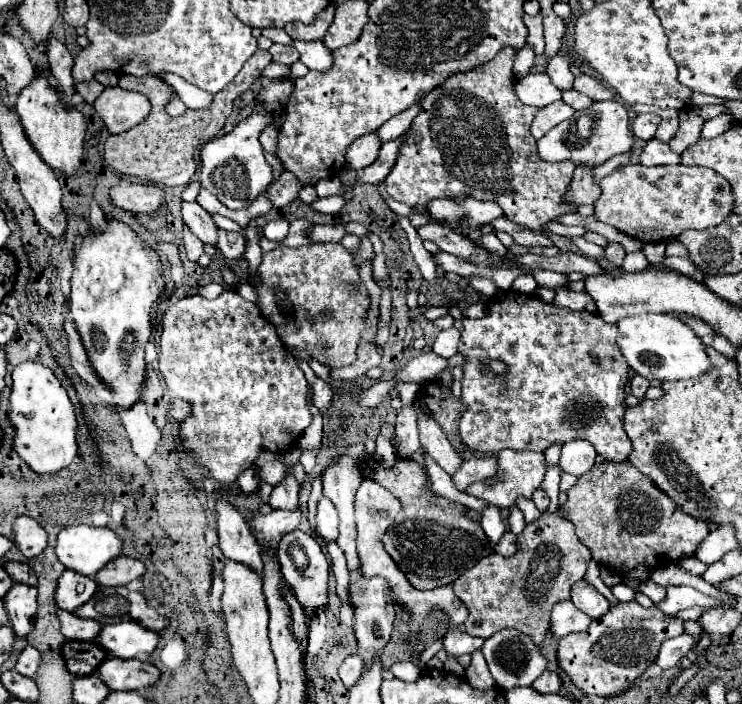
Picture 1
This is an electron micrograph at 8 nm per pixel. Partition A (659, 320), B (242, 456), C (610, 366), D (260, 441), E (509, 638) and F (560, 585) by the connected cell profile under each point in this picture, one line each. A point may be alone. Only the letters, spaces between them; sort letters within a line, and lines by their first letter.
A
B D
C
E
F

